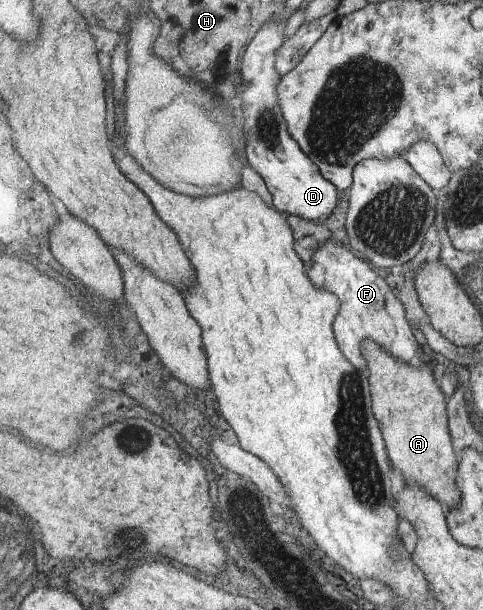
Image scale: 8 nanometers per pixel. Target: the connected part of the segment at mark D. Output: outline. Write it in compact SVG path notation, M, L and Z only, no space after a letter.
M271 18L259 28L253 40L248 43L243 54L241 76L243 76L242 109L246 153L248 162L263 177L268 189L268 201L279 211L287 215L297 215L305 220L324 222L333 214L339 204L341 191L327 180L320 168L301 148L289 130L277 88L281 76L275 71L275 52L285 38L284 21Z

